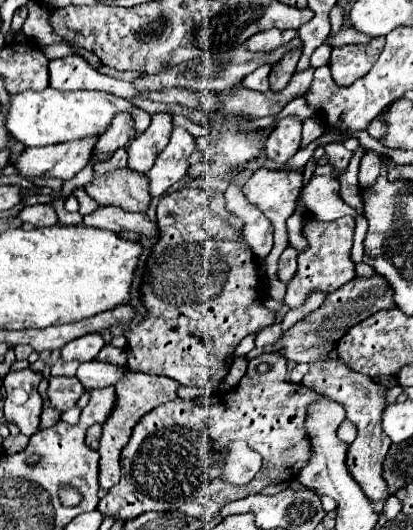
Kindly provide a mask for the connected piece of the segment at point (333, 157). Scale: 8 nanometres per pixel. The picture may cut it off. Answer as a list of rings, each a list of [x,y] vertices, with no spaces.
[[[330,143],[330,145],[326,145],[324,149],[326,149],[326,155],[330,157],[330,163],[336,167],[334,177],[338,177],[340,173],[346,171],[348,161],[350,161],[350,157],[352,157],[352,151],[348,151],[342,143]]]

